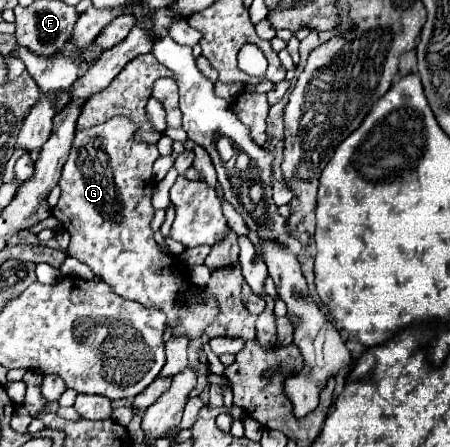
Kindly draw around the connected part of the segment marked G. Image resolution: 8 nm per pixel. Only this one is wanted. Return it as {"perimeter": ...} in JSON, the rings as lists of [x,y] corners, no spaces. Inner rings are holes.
{"perimeter":[[[124,116],[76,132],[60,174],[58,186],[62,194],[52,208],[52,216],[72,236],[68,256],[88,264],[122,298],[136,300],[148,308],[160,308],[168,318],[168,326],[178,320],[174,334],[186,334],[194,340],[220,314],[220,308],[206,290],[206,304],[188,304],[186,292],[194,286],[184,266],[170,256],[164,260],[162,250],[154,242],[150,228],[154,208],[150,198],[154,188],[152,164],[158,158],[158,150],[154,144],[136,142],[134,132],[136,124]]]}

